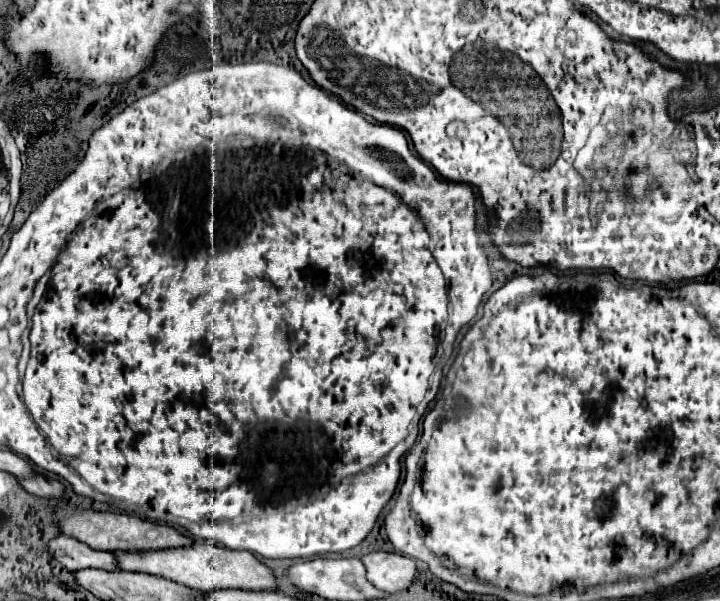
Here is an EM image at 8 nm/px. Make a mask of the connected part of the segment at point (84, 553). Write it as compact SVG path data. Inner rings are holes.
M56 535L48 541L48 553L56 557L68 571L76 569L116 569L116 559L106 551L96 551L88 547L86 543L80 543L78 539L72 539L68 535Z

